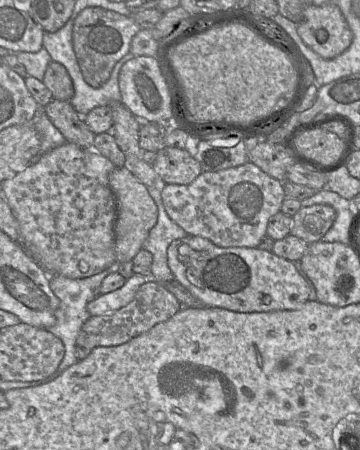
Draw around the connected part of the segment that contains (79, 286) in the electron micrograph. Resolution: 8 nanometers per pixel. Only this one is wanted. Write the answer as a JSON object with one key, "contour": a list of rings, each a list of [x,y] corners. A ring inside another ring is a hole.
{"contour":[[[115,261],[110,267],[103,270],[102,272],[85,278],[73,279],[63,275],[50,275],[50,287],[60,300],[60,305],[55,312],[56,324],[50,328],[47,328],[47,330],[62,340],[65,346],[65,355],[57,371],[52,377],[38,381],[27,381],[27,387],[34,387],[47,382],[48,380],[60,375],[64,370],[78,361],[76,356],[76,339],[82,325],[91,316],[87,310],[87,304],[98,295],[98,289],[103,279],[110,273],[117,271],[118,264],[120,263]]]}

